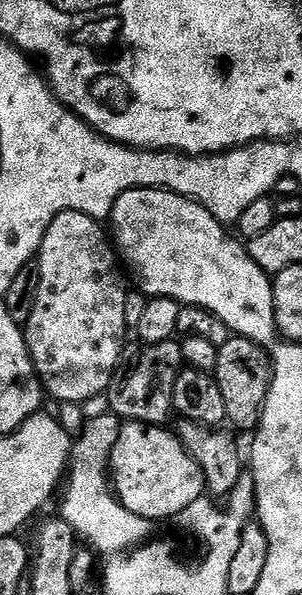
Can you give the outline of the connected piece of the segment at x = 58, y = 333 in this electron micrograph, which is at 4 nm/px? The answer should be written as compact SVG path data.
M78 211L59 213L43 237L37 259L39 289L30 319L23 324L25 344L33 358L40 386L46 392L49 390L61 403L85 403L96 395L104 396L117 372L117 364L121 362L121 352L127 346L127 328L123 317L129 296L125 287L127 275L106 228L104 231L101 227L104 226L98 220Z

